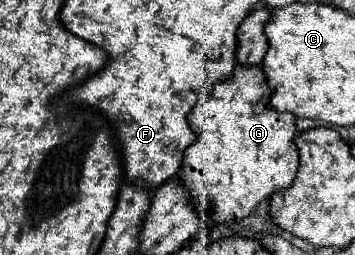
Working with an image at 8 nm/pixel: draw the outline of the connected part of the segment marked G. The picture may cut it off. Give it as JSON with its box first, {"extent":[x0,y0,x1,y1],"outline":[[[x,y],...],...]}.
{"extent":[181,65,299,227],"outline":[[[235,65],[235,71],[229,77],[225,77],[225,79],[221,79],[221,81],[217,81],[213,85],[213,93],[211,93],[209,101],[205,105],[200,102],[195,105],[188,115],[188,122],[195,129],[195,133],[197,133],[197,141],[195,141],[193,147],[189,147],[185,151],[185,159],[183,159],[183,167],[181,167],[181,171],[183,171],[181,179],[199,197],[199,209],[201,211],[205,209],[205,213],[211,215],[209,221],[205,223],[207,227],[213,227],[215,223],[231,223],[231,221],[237,221],[237,219],[249,215],[263,199],[271,197],[271,193],[275,189],[283,189],[283,187],[289,187],[293,183],[297,167],[299,167],[299,149],[295,147],[295,137],[299,135],[299,131],[297,131],[297,125],[295,125],[295,117],[291,113],[277,113],[269,105],[269,85],[267,85],[267,77],[263,75],[261,67],[255,67],[255,65]]]}

